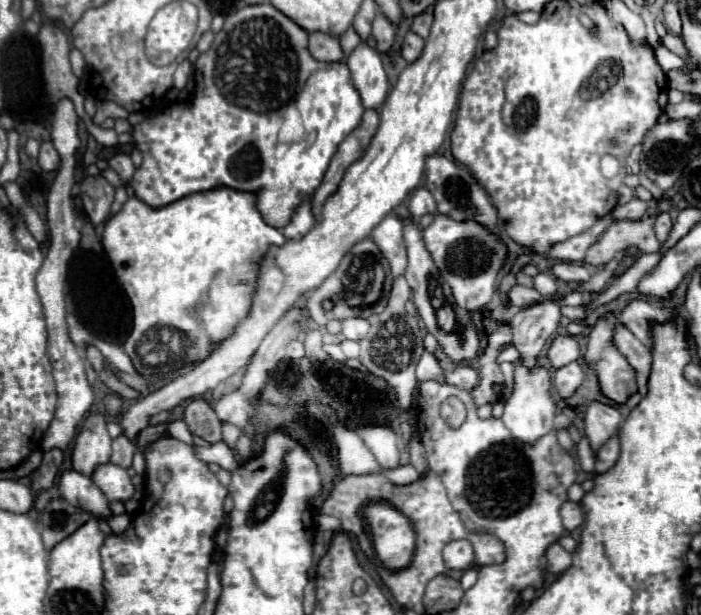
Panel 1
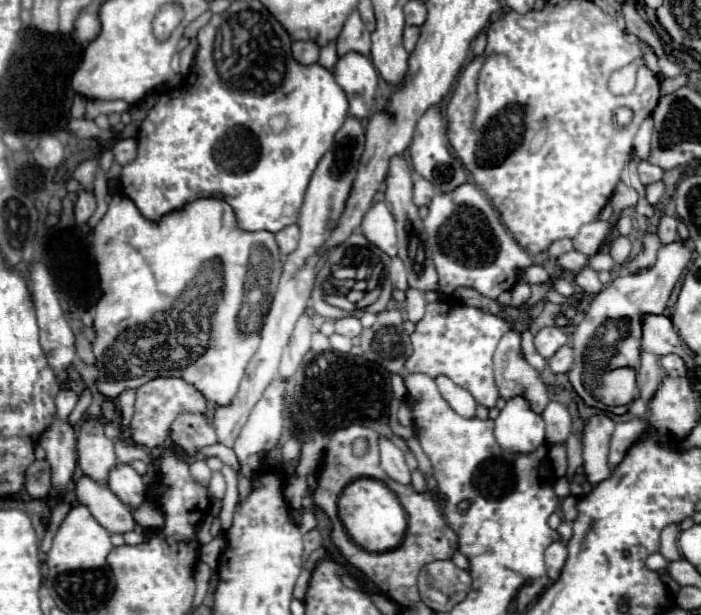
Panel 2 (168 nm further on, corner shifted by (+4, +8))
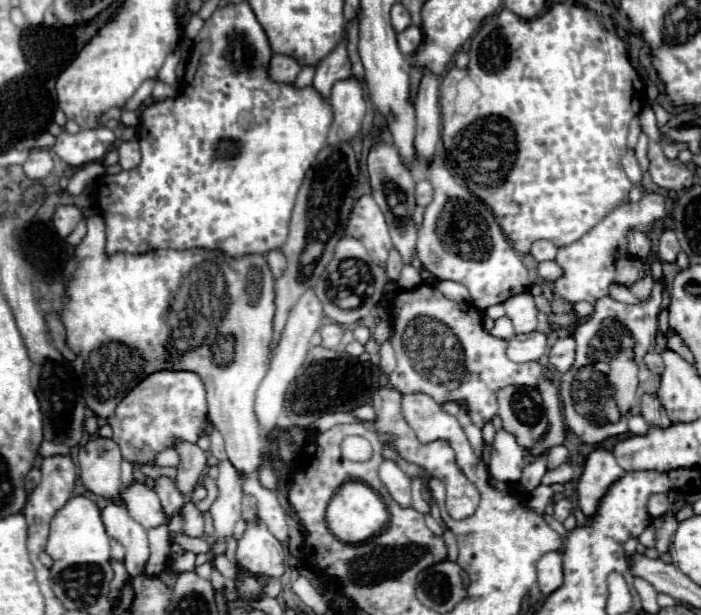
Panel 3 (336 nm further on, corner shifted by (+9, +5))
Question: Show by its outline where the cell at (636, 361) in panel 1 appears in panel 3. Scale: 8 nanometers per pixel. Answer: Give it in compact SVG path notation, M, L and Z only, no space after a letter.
M644 393L642 401L640 401L640 409L642 409L642 417L646 419L648 425L658 425L658 427L670 427L672 421L668 419L660 399L656 395Z

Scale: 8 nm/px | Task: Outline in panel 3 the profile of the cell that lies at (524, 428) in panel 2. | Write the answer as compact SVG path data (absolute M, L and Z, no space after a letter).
M500 429L494 435L492 451L490 451L490 473L496 481L502 483L518 483L522 469L526 467L526 449L520 447L516 435Z

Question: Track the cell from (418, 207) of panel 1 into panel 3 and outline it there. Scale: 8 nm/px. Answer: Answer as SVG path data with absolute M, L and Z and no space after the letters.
M418 181L416 183L416 203L426 207L432 201L432 185L428 181Z

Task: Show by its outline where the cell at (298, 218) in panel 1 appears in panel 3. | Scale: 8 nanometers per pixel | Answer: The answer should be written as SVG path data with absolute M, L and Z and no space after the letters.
M280 249L270 251L270 253L268 253L268 265L270 265L270 269L272 269L274 277L280 277L280 273L282 273L282 271L284 271L284 267L286 267L284 253L282 253Z

